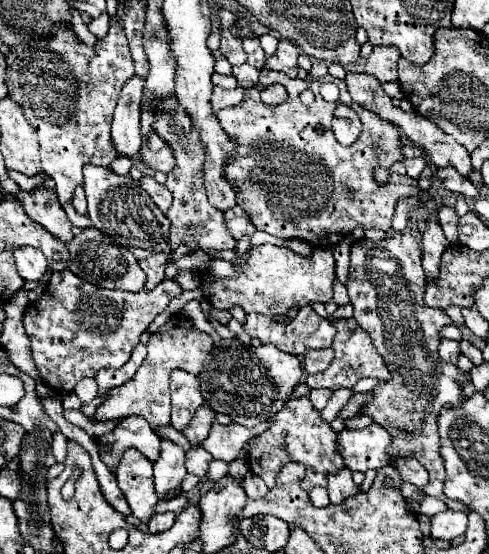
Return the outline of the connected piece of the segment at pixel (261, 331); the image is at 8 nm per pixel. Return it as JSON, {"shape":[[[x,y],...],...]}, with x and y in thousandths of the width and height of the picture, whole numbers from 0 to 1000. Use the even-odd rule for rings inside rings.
{"shape":[[[634,552],[613,556],[605,574],[593,585],[585,585],[585,588],[569,585],[569,581],[552,581],[536,567],[507,567],[499,596],[515,610],[528,610],[532,617],[544,617],[544,621],[560,621],[569,632],[601,639],[601,643],[618,643],[626,632],[638,632],[638,628],[675,628],[675,621],[679,621],[679,614],[687,606],[683,585],[675,578],[667,578],[667,574],[654,574]]]}

